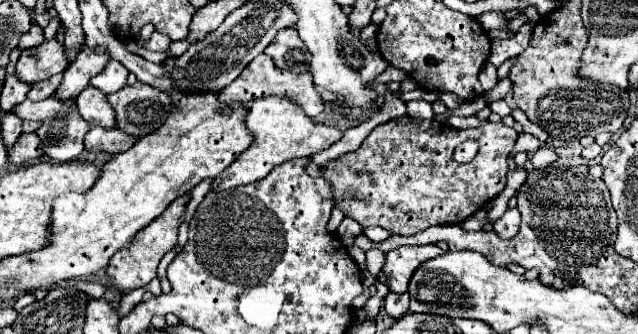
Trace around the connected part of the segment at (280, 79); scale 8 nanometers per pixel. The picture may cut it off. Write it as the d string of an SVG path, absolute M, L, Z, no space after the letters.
M261 53L259 57L255 57L241 73L241 77L237 77L237 81L233 81L231 85L227 85L221 93L219 93L219 101L221 103L245 103L245 101L255 101L261 97L269 97L269 95L281 95L281 97L289 97L293 101L297 101L297 105L301 105L305 109L305 113L311 113L311 117L317 117L319 113L323 113L325 109L325 101L321 99L321 95L315 89L313 77L311 73L291 73L291 71L281 71L273 65L273 61L269 61L269 57L265 57L265 53Z

